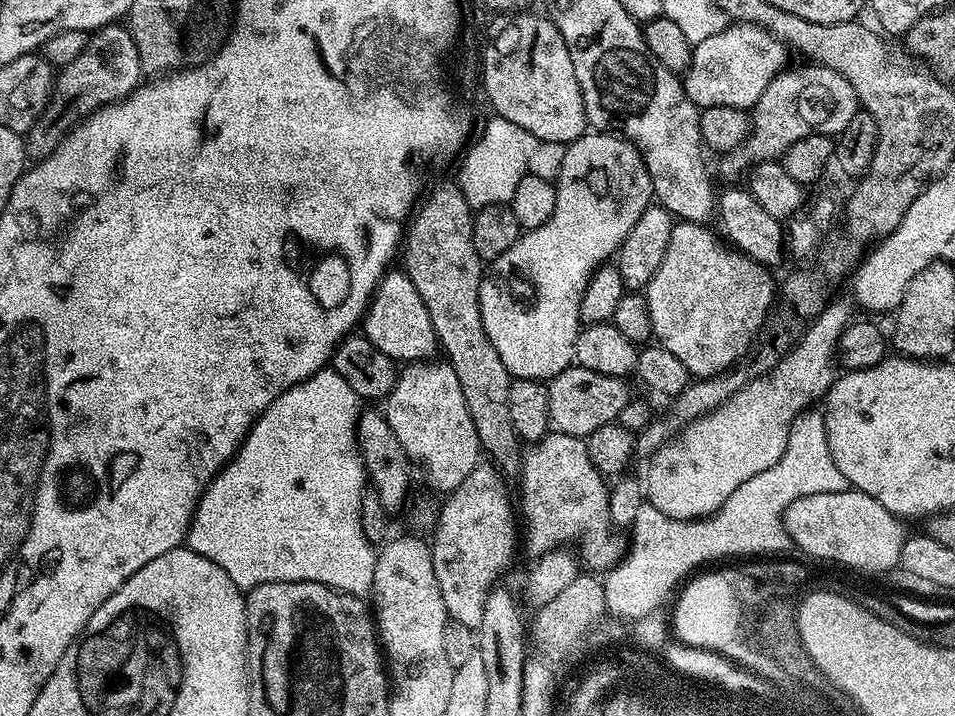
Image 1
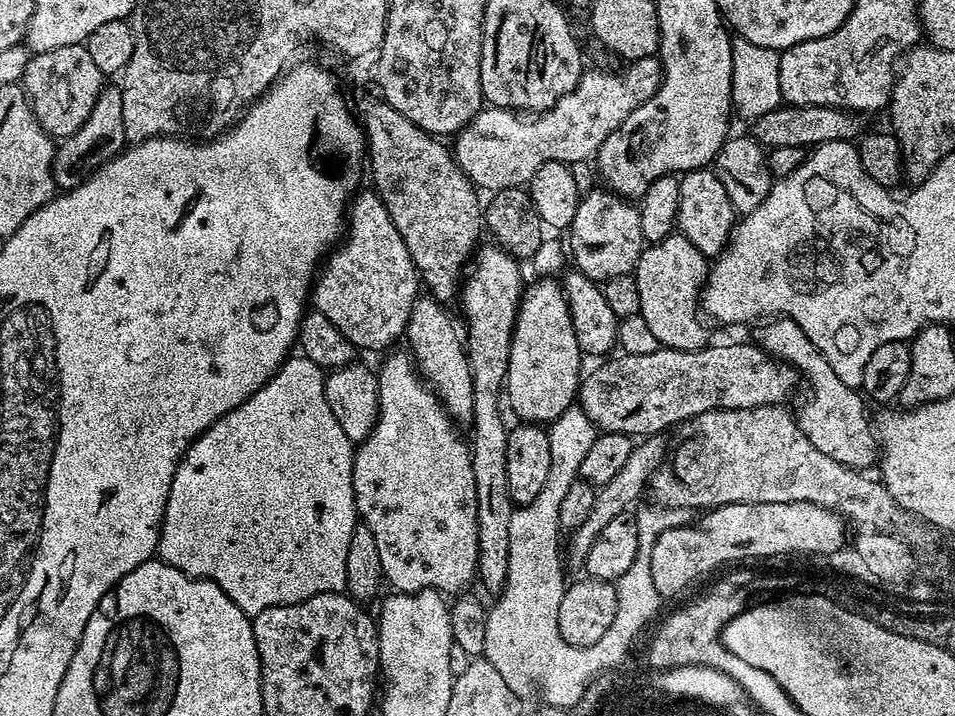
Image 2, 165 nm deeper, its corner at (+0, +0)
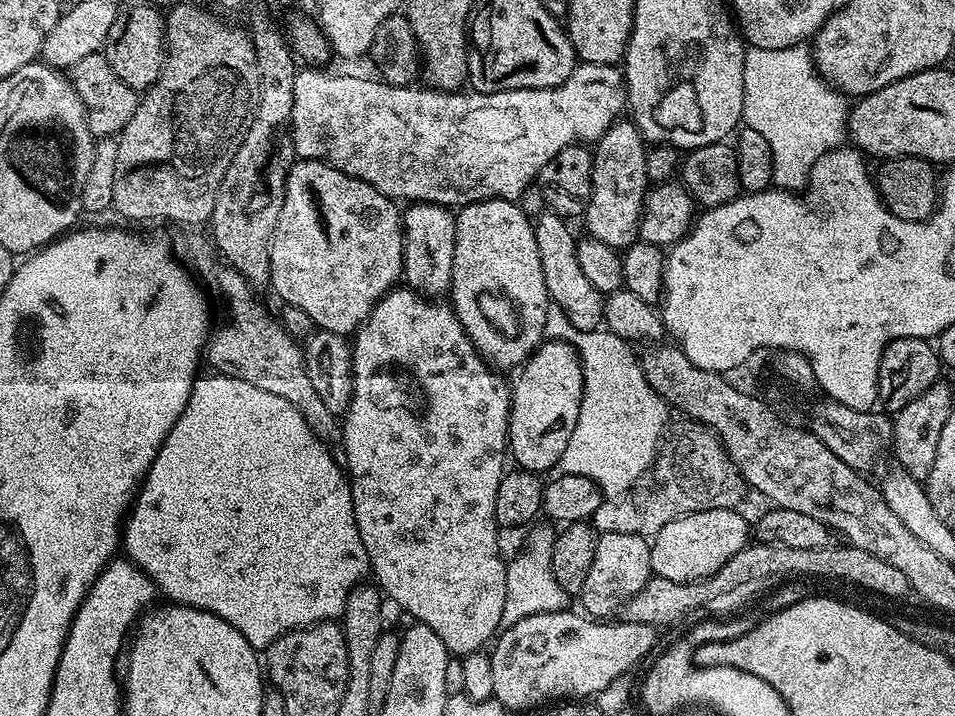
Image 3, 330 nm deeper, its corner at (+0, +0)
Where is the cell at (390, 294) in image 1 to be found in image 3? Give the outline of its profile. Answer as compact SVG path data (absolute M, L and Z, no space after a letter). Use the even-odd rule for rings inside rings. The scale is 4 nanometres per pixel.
M297 159L288 175L286 194L282 202L282 214L278 214L278 226L274 230L274 238L268 253L270 254L270 288L273 288L281 296L281 301L290 306L298 306L298 310L303 310L319 331L333 332L348 338L364 323L366 317L374 310L376 303L387 292L391 292L401 283L404 275L404 221L402 212L397 201L391 200L389 196L378 190L374 190L374 186L370 186L334 166L325 164L322 160Z

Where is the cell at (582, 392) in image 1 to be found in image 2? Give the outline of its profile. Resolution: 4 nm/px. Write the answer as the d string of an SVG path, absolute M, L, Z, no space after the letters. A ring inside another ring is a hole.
M712 342L693 352L662 346L654 354L613 355L597 363L600 365L581 379L578 407L601 433L620 432L645 438L667 433L685 420L716 408L738 410L767 404L787 405L796 392L796 369L769 356L755 343L747 343Z

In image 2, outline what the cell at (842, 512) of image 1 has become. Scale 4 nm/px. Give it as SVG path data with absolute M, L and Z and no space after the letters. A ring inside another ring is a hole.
M810 502L783 504L727 504L703 513L700 521L683 524L681 528L671 528L656 540L650 556L650 572L657 582L664 580L700 580L707 572L732 564L735 560L752 560L755 556L788 556L791 552L801 552L804 558L828 552L846 541L844 527L846 521L838 512Z

